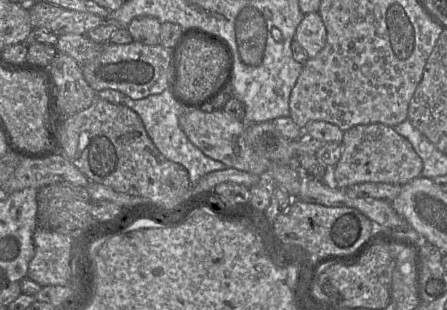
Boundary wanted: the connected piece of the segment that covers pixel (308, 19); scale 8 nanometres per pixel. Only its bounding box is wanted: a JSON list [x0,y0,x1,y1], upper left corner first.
[294,11,327,59]

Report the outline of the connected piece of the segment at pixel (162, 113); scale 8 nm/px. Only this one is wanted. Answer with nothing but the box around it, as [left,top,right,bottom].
[123,88,227,185]

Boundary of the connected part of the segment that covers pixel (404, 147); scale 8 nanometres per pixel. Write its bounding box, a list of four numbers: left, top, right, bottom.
[330,123,422,189]

